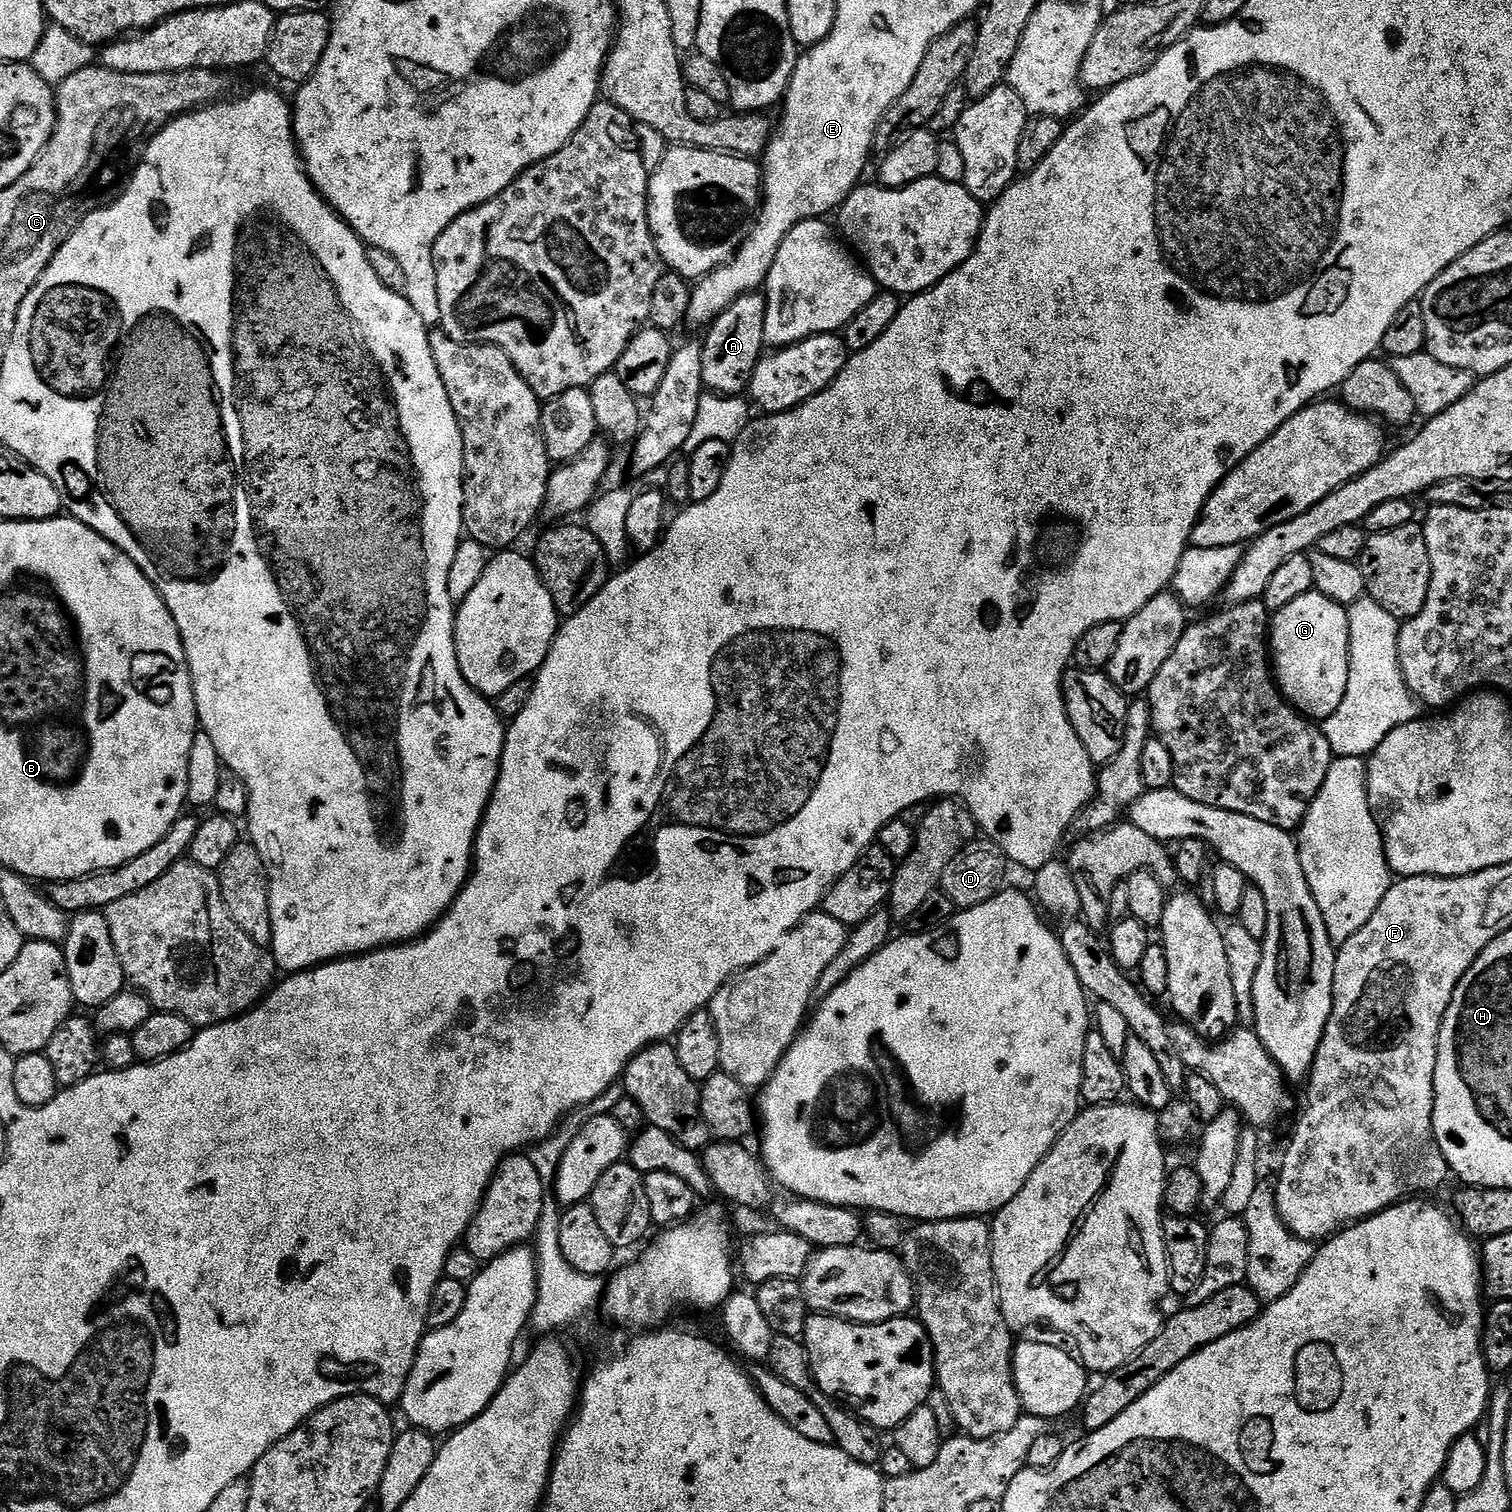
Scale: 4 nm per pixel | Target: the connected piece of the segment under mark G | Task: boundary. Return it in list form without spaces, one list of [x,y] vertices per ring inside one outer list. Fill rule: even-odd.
[[[1315,590],[1302,594],[1302,598],[1294,598],[1290,606],[1271,617],[1270,664],[1274,669],[1274,679],[1280,689],[1280,695],[1300,715],[1313,722],[1323,722],[1338,710],[1338,706],[1342,706],[1342,698],[1346,698],[1346,682],[1350,678],[1349,642],[1350,622],[1347,607]]]

